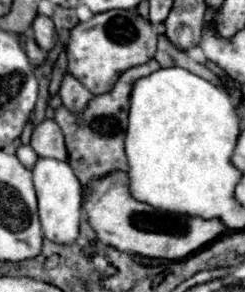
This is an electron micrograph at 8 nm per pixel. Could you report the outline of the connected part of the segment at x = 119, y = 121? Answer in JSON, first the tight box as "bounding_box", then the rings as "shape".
{"bounding_box":[53,59,161,185],"shape":[[[149,59],[143,65],[127,69],[115,83],[115,87],[109,93],[93,97],[87,107],[81,113],[69,111],[65,105],[55,109],[53,121],[61,127],[61,133],[65,137],[65,145],[69,151],[69,165],[81,185],[87,185],[91,179],[97,179],[99,175],[107,175],[107,171],[127,171],[127,159],[123,151],[123,139],[127,131],[127,113],[129,113],[129,95],[131,87],[137,79],[157,71],[161,65],[157,59]]]}

